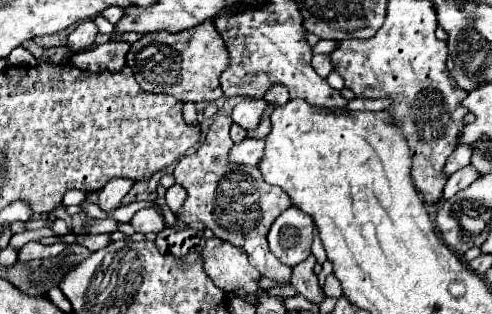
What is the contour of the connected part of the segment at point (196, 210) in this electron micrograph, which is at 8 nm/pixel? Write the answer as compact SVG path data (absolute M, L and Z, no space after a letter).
M218 116L210 126L210 132L202 146L194 154L184 156L176 164L174 178L188 192L188 200L176 212L176 218L180 218L186 224L202 222L208 230L214 232L216 238L222 238L234 246L244 248L248 252L250 264L260 272L260 276L266 276L278 282L280 286L288 286L292 268L280 264L276 256L268 250L266 234L276 216L288 206L292 206L292 202L284 190L264 182L258 168L228 162L228 150L234 144L228 134L230 124L232 124L230 116Z

